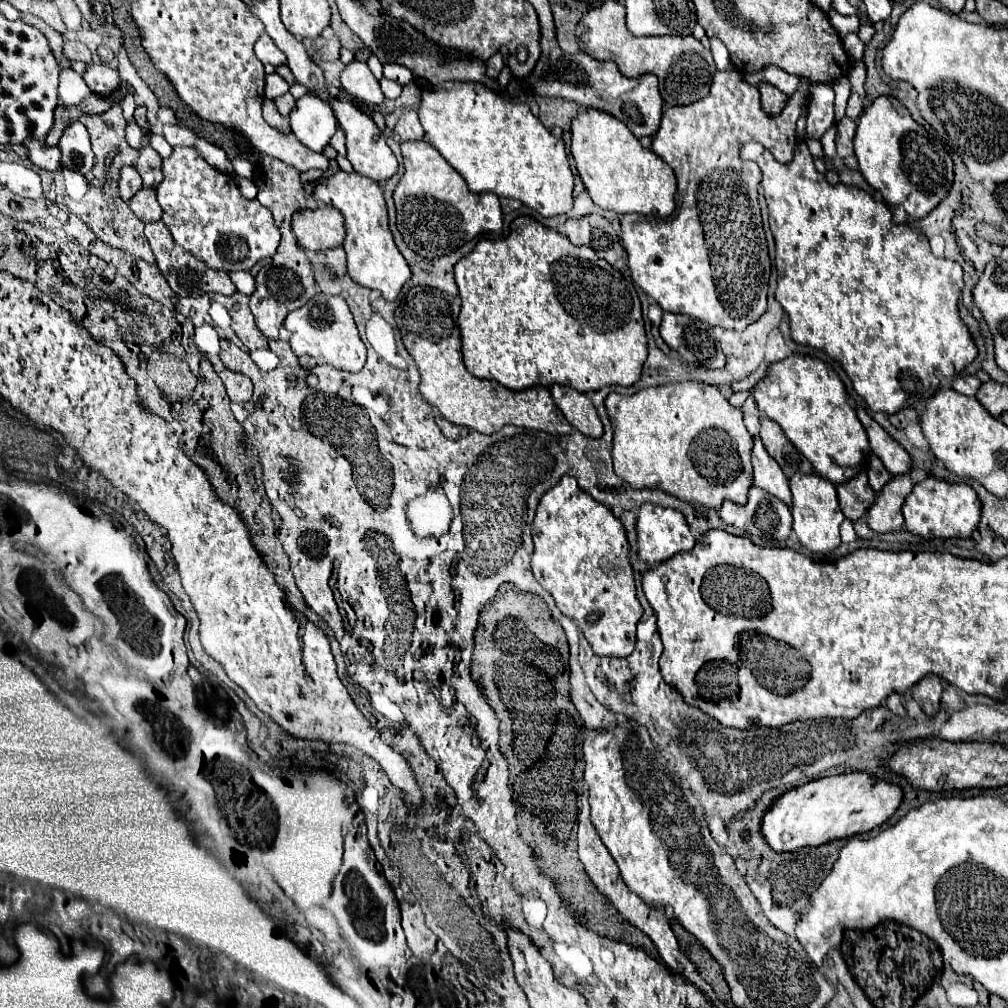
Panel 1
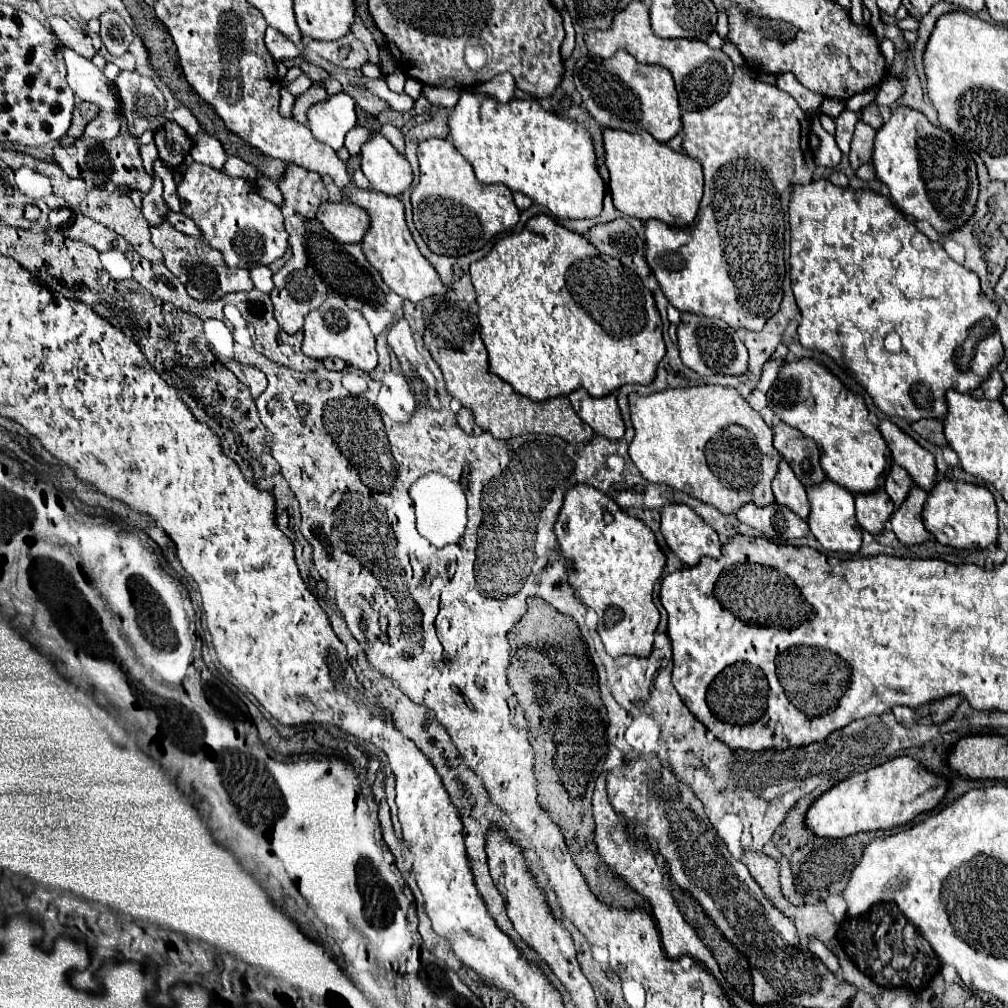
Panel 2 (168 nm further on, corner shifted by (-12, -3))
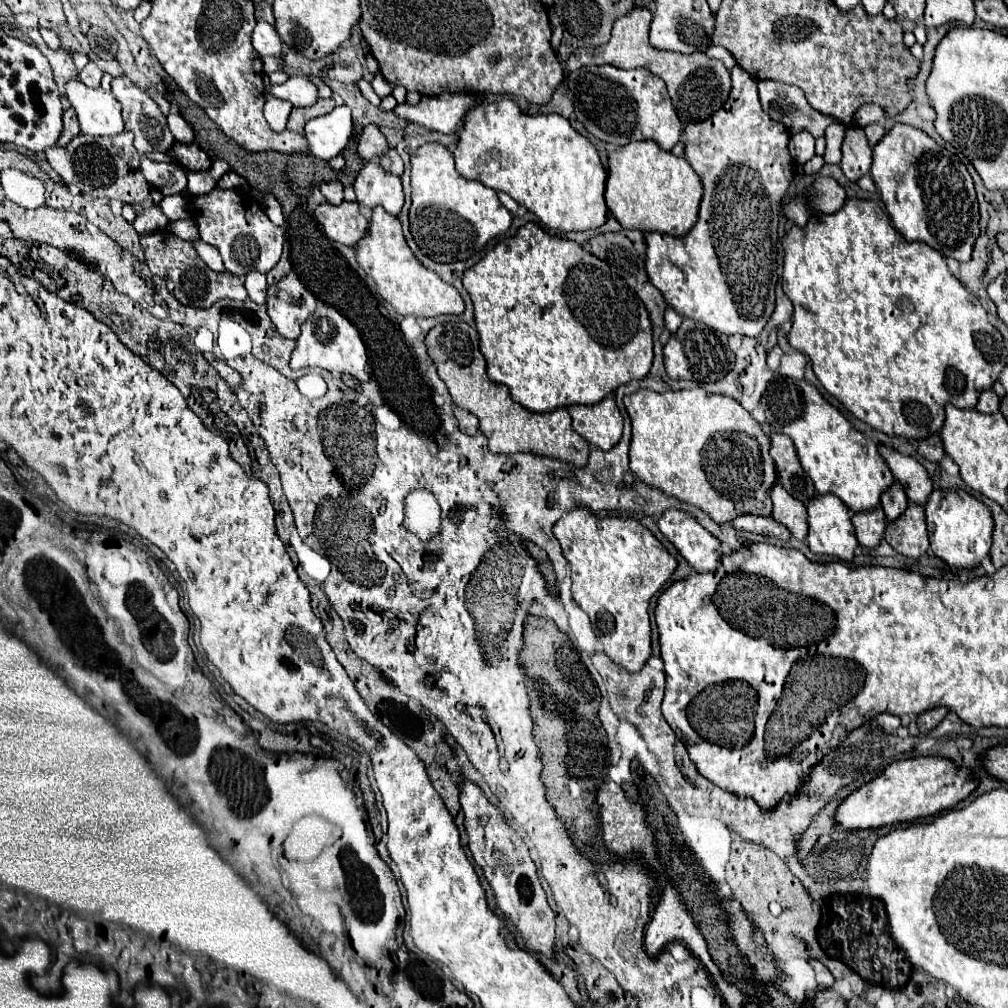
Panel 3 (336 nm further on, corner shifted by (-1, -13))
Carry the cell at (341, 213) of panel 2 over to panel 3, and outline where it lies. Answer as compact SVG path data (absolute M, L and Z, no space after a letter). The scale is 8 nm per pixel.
M343 201L341 205L321 203L315 209L315 217L323 225L327 237L343 245L353 247L369 231L369 221L359 213L357 201L355 203Z

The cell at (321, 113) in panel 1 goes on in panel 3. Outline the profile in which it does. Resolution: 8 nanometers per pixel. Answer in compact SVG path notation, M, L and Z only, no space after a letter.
M347 105L335 107L329 115L311 119L305 125L305 137L311 145L311 153L323 161L337 157L347 147L351 133L353 121Z

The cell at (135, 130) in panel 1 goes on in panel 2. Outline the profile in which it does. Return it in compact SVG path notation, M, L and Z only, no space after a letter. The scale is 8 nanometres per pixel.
M148 143L148 145L140 145L140 153L142 153L142 161L144 161L144 167L148 173L152 173L152 163L154 159L158 157L158 149L154 143Z

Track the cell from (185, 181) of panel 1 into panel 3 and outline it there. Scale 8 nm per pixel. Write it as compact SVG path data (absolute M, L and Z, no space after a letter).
M215 187L209 193L191 199L189 209L191 219L199 225L201 241L213 245L221 253L229 273L245 277L249 271L269 273L277 265L283 247L283 231L271 223L265 209L247 193Z

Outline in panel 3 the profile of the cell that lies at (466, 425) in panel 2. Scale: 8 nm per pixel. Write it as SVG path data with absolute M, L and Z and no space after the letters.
M455 407L455 417L459 421L459 429L467 435L477 435L479 433L479 419L473 417L471 411L463 411L461 407Z

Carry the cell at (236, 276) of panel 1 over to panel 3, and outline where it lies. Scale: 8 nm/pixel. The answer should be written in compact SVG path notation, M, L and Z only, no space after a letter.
M251 271L247 277L245 277L245 289L249 293L249 299L257 305L263 305L267 303L267 281L265 281L265 275L259 273L259 271Z

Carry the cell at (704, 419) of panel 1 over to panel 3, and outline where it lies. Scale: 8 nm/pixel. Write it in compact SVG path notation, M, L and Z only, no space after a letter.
M641 389L633 395L627 395L623 401L633 425L629 467L647 485L653 485L683 503L703 509L715 523L729 523L737 515L745 513L771 515L769 491L777 481L777 473L775 463L769 455L769 435L751 417L751 413L741 407L741 403L727 395L705 393L703 389L683 389L667 393Z

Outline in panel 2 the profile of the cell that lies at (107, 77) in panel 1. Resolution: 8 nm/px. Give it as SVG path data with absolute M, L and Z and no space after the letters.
M120 71L114 87L132 135L140 137L146 129L156 131L164 125L164 97L150 77L142 77L136 71Z

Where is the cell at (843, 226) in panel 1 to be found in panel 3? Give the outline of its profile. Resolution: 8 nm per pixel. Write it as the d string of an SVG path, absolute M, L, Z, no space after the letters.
M847 201L837 213L833 215L817 215L815 219L811 219L803 229L801 227L793 227L785 239L783 239L783 247L785 247L785 265L783 265L783 291L789 295L795 313L793 313L791 333L789 333L789 343L793 349L805 353L811 363L813 363L813 371L817 375L817 379L821 381L821 385L833 395L837 397L857 419L865 421L869 427L883 431L891 437L905 437L905 439L925 439L937 431L941 431L943 427L943 407L947 403L953 403L955 407L963 407L963 409L975 409L977 405L977 395L981 395L981 391L993 387L993 383L999 379L999 373L1005 367L1005 345L1003 345L1003 337L1001 333L989 323L987 319L987 311L981 305L981 301L977 297L973 297L947 269L945 257L935 251L933 247L925 245L925 243L909 243L905 241L895 227L891 225L889 215L875 203L875 201Z

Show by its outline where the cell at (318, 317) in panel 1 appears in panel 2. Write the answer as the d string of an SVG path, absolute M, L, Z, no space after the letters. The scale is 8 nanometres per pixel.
M328 297L320 305L320 309L314 309L308 313L306 325L304 325L302 351L312 359L340 357L348 365L358 367L366 373L370 373L378 363L376 349L374 349L374 335L366 323L366 319L362 317L362 313L358 309L348 309L344 299L332 299L332 297Z

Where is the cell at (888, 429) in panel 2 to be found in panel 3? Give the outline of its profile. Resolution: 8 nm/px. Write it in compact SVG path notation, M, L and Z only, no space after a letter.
M885 445L879 447L879 453L885 459L885 463L891 467L895 479L905 487L907 497L913 503L925 505L933 491L933 481L929 479L925 467L917 459L907 457L907 455L903 455L891 447L885 447Z

